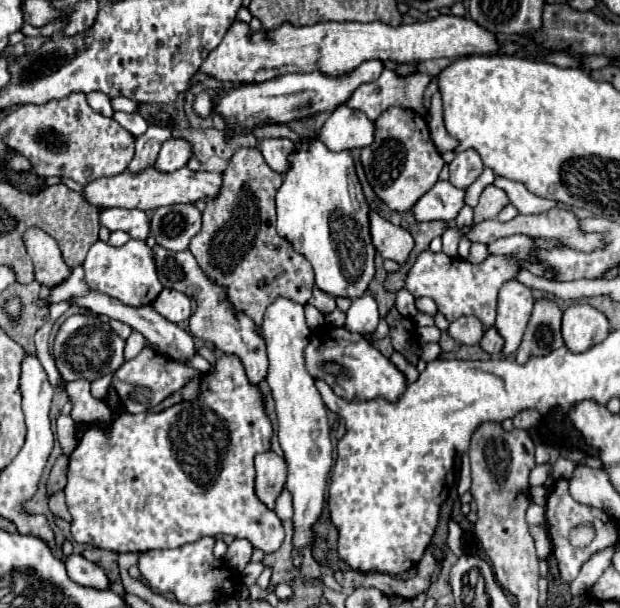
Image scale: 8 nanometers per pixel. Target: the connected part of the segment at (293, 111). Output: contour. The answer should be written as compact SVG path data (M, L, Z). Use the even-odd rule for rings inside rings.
M369 59L367 63L361 63L351 75L341 75L341 77L329 77L329 75L323 75L319 71L289 73L289 75L281 75L281 77L275 77L275 79L265 81L265 83L237 85L237 87L225 91L219 97L219 101L215 99L217 91L203 91L201 95L197 95L193 109L201 117L205 117L215 107L215 111L219 111L223 115L223 121L231 131L237 131L239 127L245 131L251 131L255 125L259 125L263 121L265 123L277 123L277 125L291 123L293 119L303 119L303 117L319 113L319 111L333 111L335 107L347 103L349 95L359 85L379 79L381 71L383 71L383 61Z

